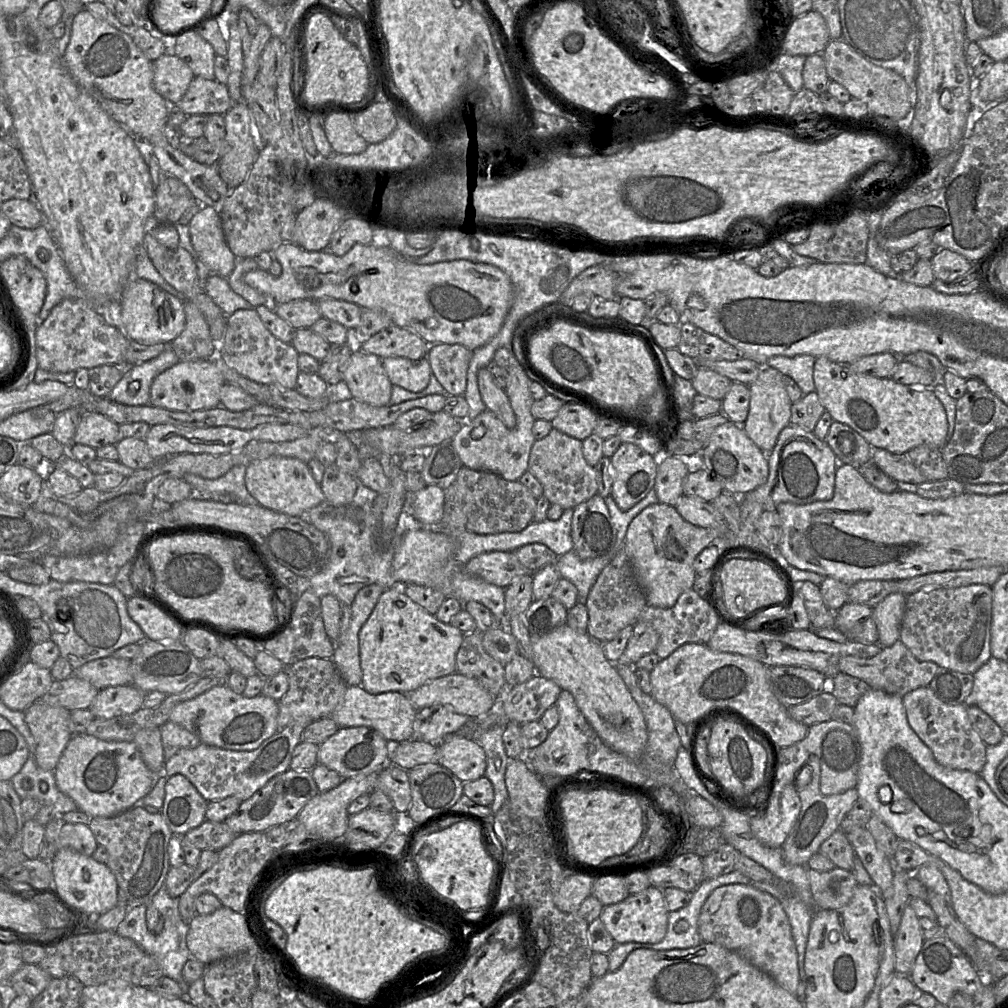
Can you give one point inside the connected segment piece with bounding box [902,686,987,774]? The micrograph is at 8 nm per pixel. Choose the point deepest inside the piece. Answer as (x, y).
(946, 729)

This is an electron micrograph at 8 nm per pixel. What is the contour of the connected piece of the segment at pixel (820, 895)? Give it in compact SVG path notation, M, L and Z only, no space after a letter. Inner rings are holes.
M808 867L807 870L816 909L840 909L846 906L859 885L851 871L838 867L827 872Z

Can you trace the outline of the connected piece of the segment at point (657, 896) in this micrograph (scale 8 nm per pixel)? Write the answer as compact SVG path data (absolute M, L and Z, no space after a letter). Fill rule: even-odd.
M650 886L641 893L630 895L622 902L604 906L599 919L603 922L616 944L629 942L657 944L666 935L668 916L669 911L663 891Z

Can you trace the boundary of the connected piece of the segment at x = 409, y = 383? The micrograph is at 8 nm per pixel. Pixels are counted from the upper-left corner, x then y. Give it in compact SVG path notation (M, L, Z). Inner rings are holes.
M388 357L382 359L382 365L392 385L410 392L421 392L426 389L432 374L426 357L419 360Z

